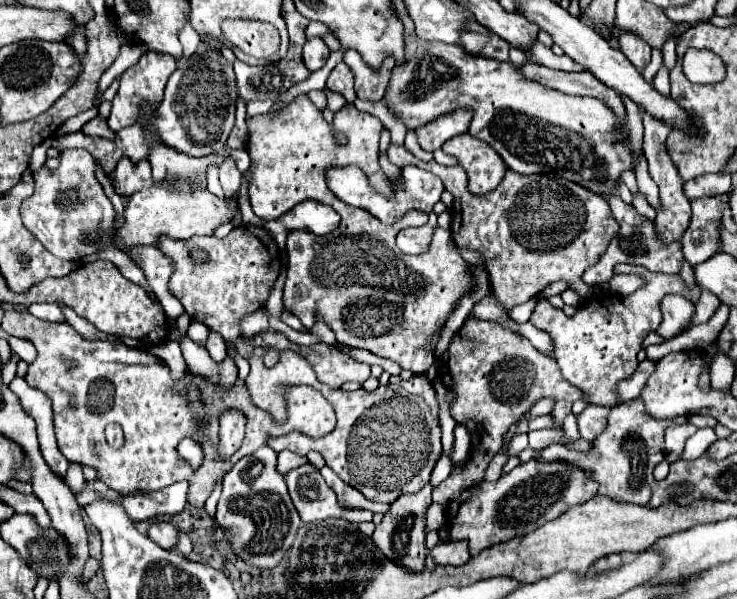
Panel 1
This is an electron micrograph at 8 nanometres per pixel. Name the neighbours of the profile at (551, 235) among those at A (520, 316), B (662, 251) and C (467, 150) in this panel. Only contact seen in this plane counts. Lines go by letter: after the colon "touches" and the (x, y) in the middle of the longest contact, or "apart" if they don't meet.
A: touches (522, 303)
B: touches (607, 244)
C: touches (480, 193)

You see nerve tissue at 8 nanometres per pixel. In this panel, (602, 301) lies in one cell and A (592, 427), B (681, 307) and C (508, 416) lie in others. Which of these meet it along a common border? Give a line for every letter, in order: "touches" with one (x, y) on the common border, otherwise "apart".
A: touches (598, 404)
B: touches (661, 302)
C: touches (565, 378)

